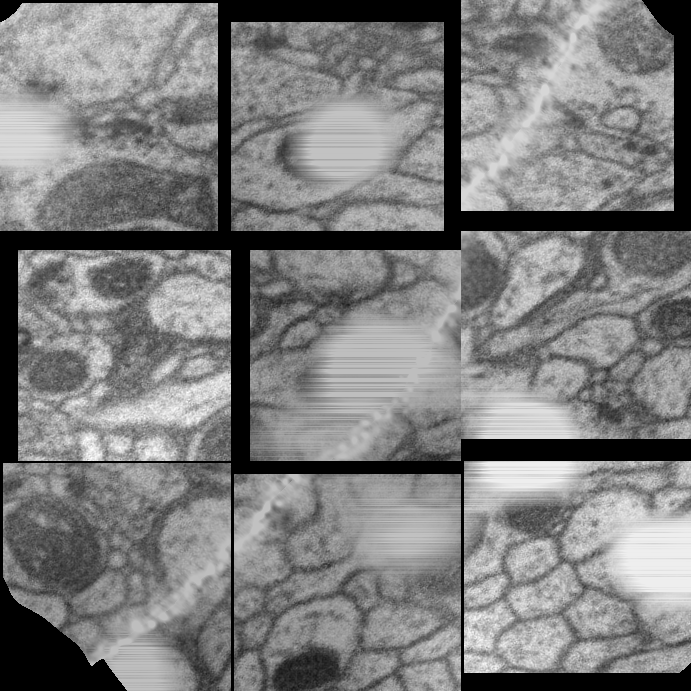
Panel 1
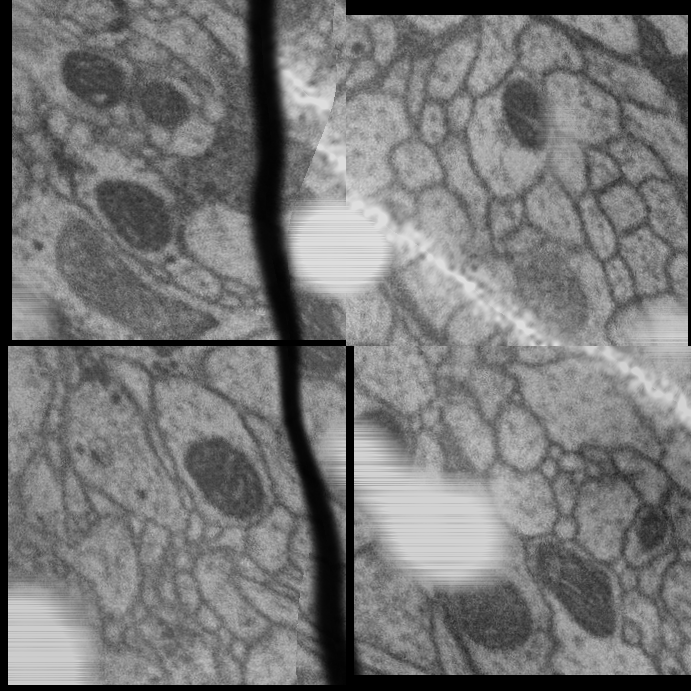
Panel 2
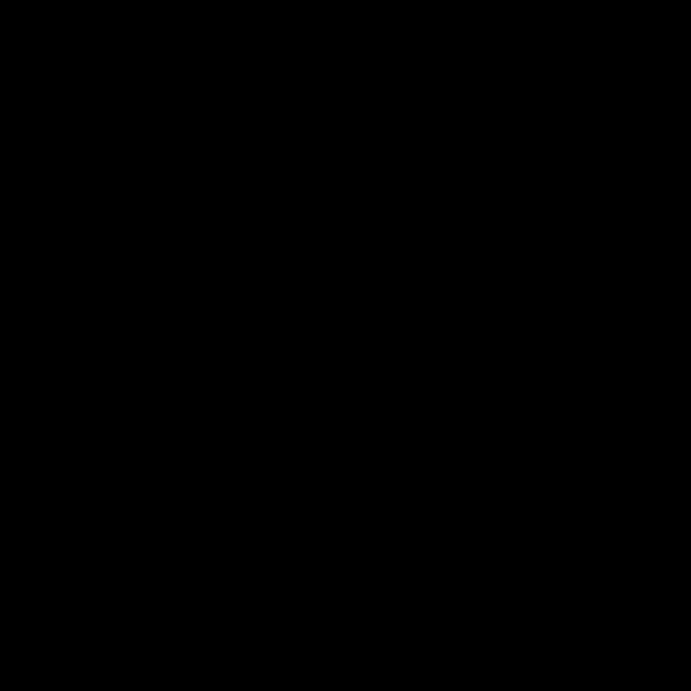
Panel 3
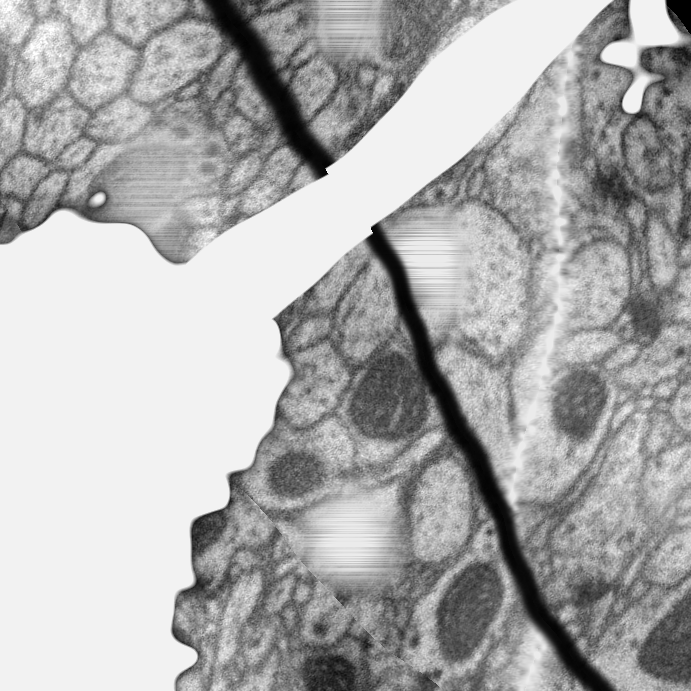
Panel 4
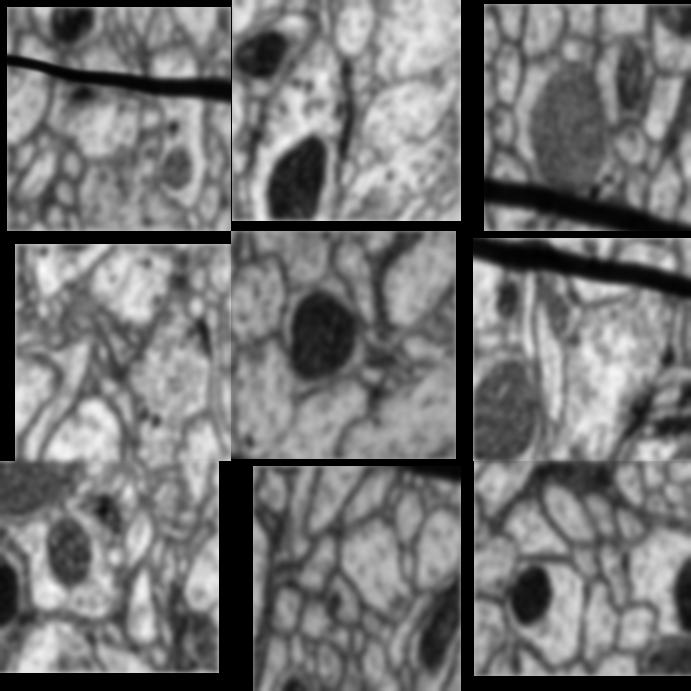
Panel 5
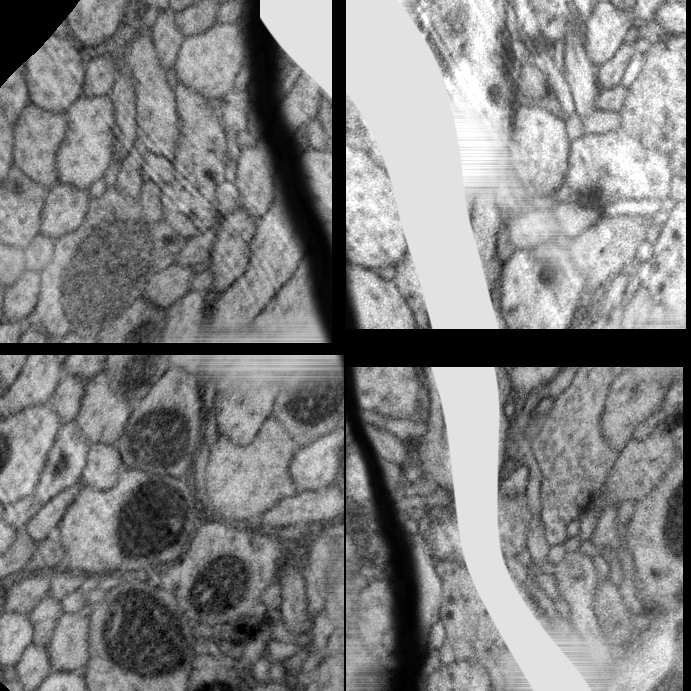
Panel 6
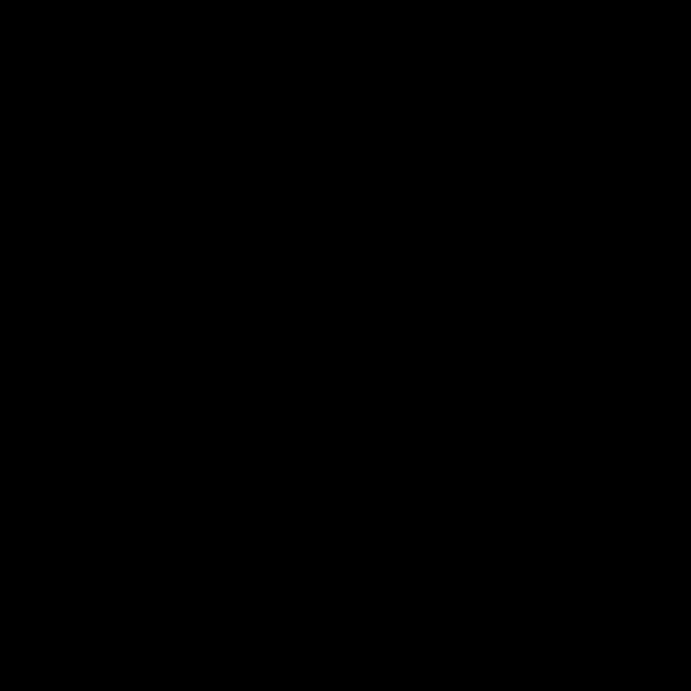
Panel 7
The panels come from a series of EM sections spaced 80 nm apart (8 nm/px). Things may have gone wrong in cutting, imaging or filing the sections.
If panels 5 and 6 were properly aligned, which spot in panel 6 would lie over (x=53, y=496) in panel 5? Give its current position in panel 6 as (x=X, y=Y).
(x=183, y=626)

